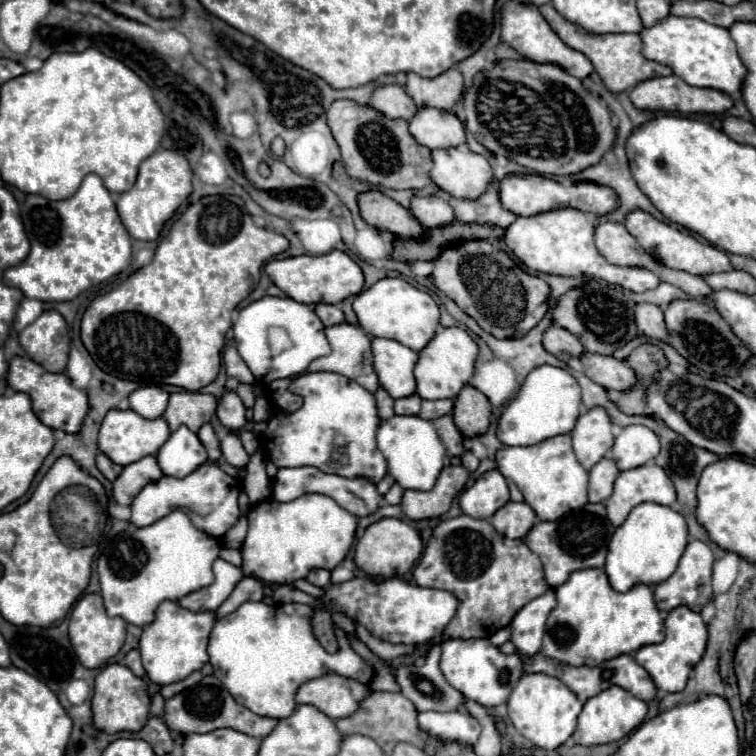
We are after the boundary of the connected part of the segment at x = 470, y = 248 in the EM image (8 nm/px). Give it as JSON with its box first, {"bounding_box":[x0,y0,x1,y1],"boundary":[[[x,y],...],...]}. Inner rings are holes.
{"bounding_box":[433,241,549,339],"boundary":[[[465,241],[445,249],[433,261],[433,283],[493,337],[513,339],[527,335],[549,311],[549,285],[541,277],[519,269],[505,251],[495,249],[493,253],[483,253],[483,247],[493,247],[493,243]]]}

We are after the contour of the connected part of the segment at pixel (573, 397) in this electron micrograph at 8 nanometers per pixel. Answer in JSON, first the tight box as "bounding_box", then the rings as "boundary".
{"bounding_box":[497,365,581,445],"boundary":[[[541,365],[535,367],[521,385],[517,397],[505,407],[497,423],[497,437],[503,445],[535,445],[549,437],[569,433],[579,415],[581,389],[573,375],[561,367]]]}

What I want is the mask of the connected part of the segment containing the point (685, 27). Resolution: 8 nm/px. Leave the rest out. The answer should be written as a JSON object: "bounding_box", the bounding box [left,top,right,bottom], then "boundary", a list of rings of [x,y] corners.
{"bounding_box":[641,15,745,95],"boundary":[[[669,15],[665,21],[657,23],[651,29],[641,31],[643,37],[643,55],[651,61],[667,65],[679,75],[685,83],[693,87],[709,87],[727,95],[741,93],[741,83],[745,81],[745,65],[737,55],[737,47],[727,29],[705,23],[701,19],[675,17]]]}

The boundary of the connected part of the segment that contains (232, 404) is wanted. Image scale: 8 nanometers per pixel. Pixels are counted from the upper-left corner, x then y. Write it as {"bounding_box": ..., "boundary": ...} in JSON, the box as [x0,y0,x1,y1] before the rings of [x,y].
{"bounding_box":[217,391,245,431],"boundary":[[[227,391],[219,405],[217,405],[217,417],[221,421],[221,425],[229,431],[239,431],[245,425],[245,405],[239,399],[239,395],[235,391]]]}

